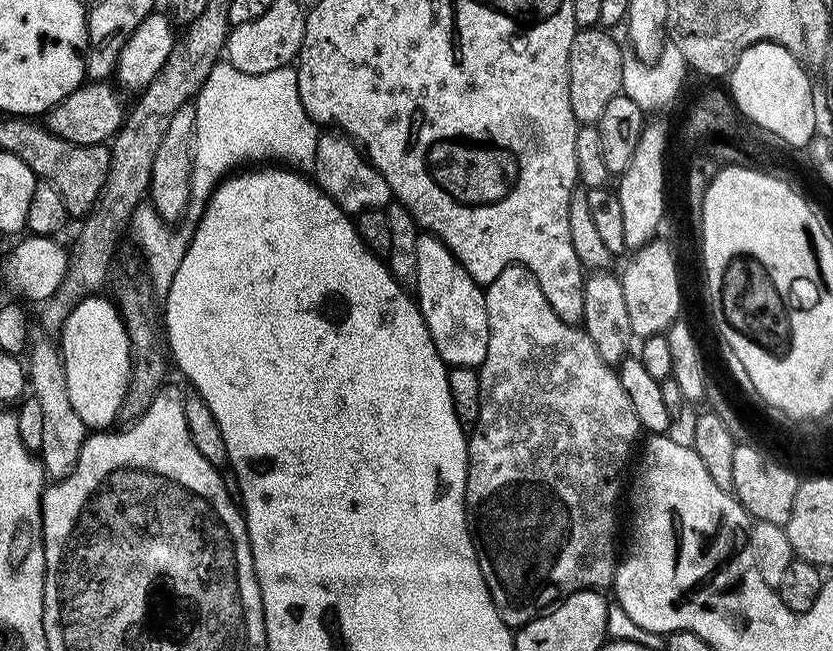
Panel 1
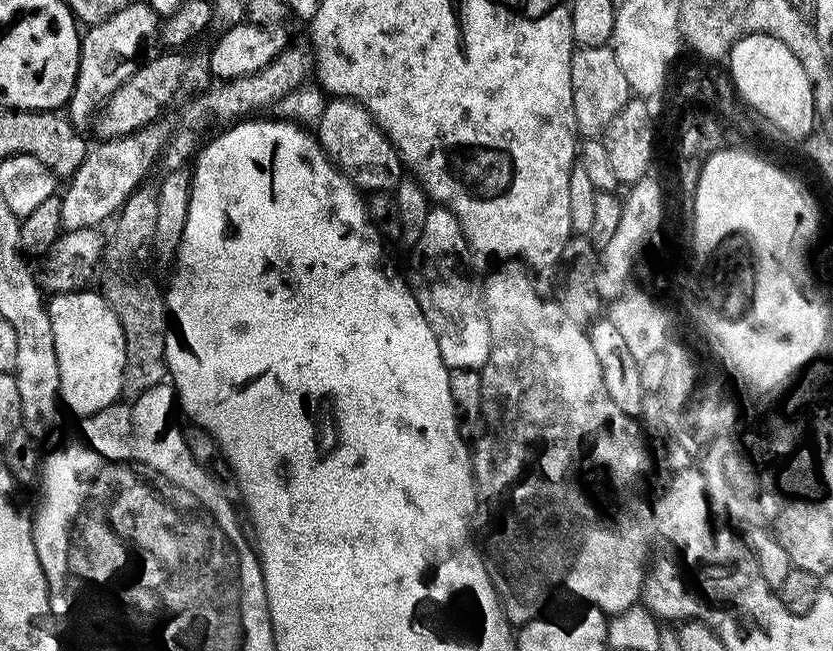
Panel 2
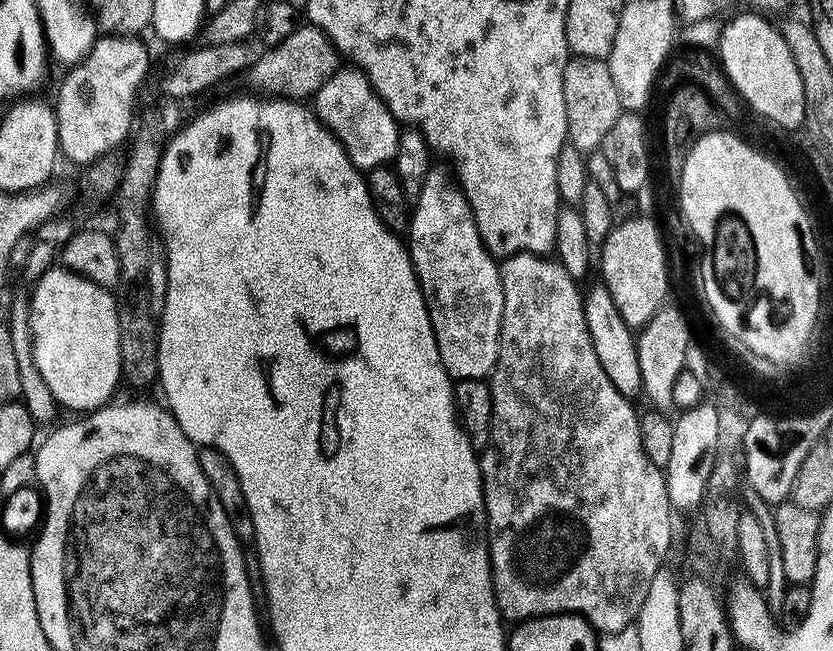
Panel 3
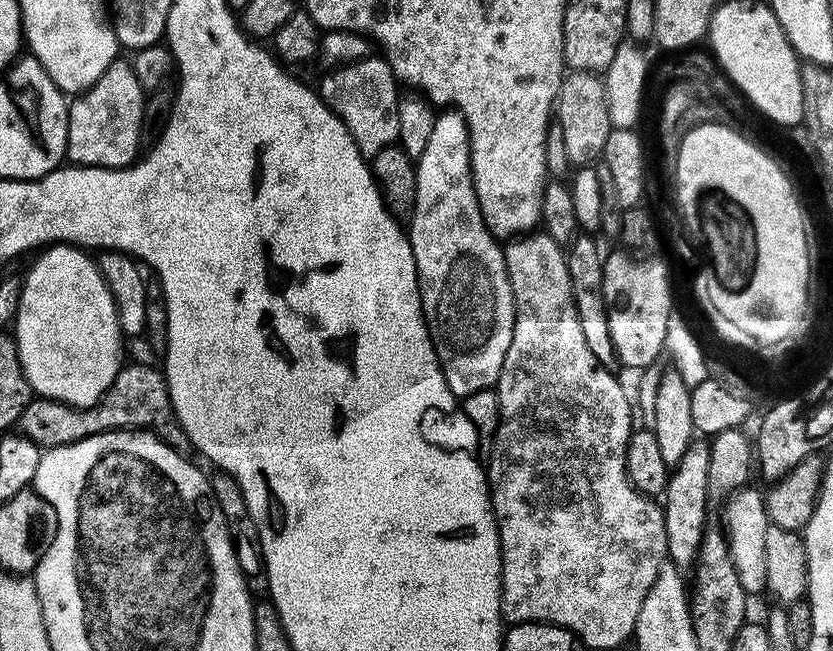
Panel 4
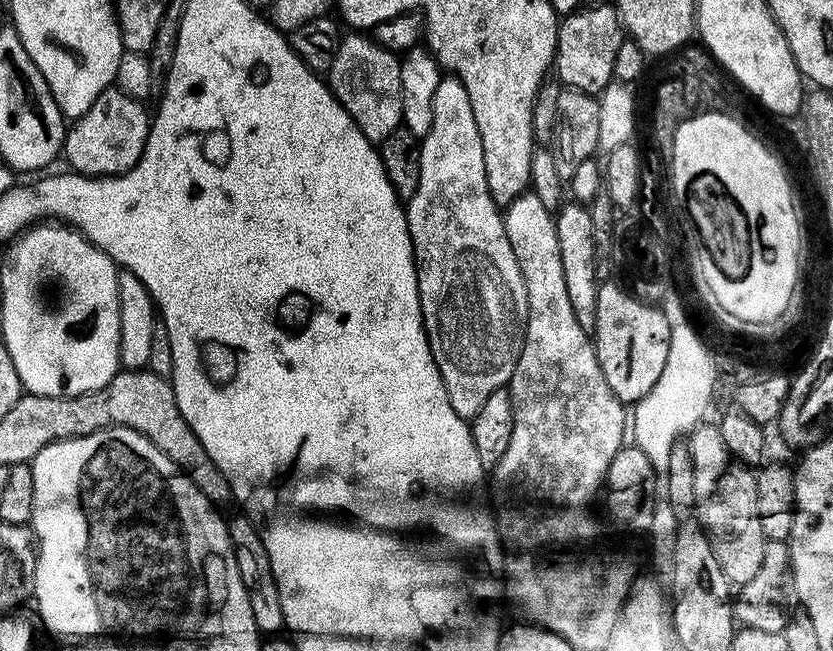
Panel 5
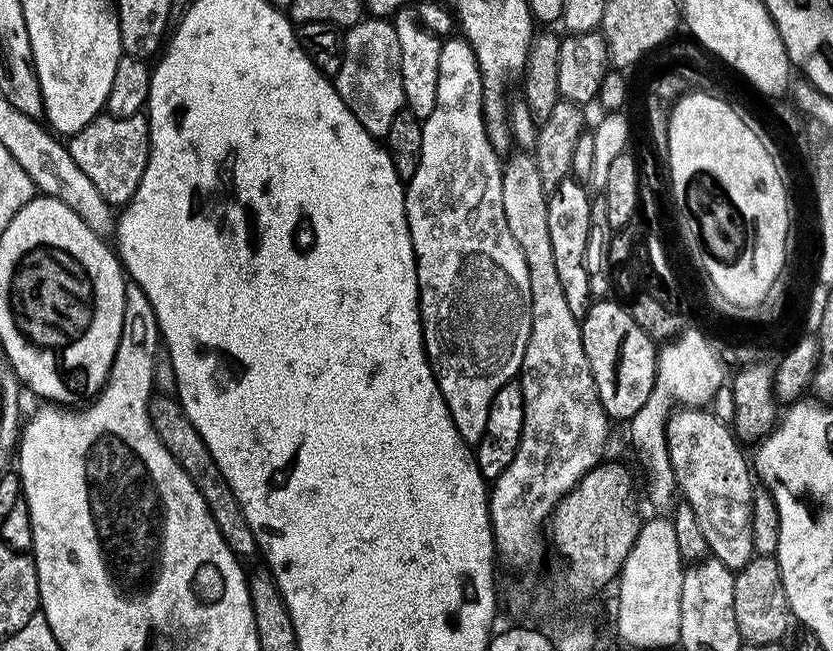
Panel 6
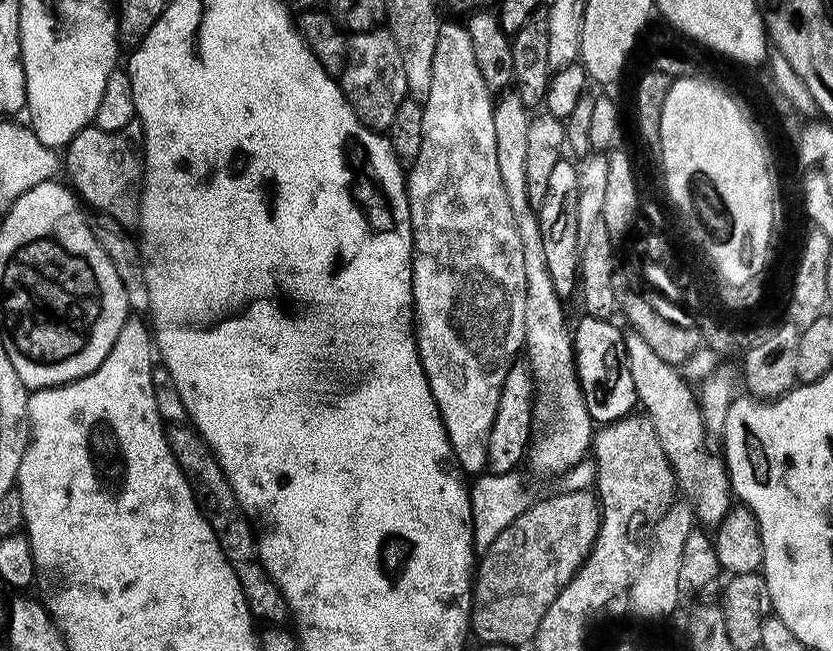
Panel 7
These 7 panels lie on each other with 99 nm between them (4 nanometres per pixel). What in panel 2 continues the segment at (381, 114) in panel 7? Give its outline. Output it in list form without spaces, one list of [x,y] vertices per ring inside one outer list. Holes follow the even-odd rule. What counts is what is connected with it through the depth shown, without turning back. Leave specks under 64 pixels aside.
[[[343,98],[329,99],[324,105],[319,120],[315,121],[314,135],[320,142],[321,150],[324,151],[329,160],[332,161],[333,166],[335,166],[339,172],[344,173],[348,181],[355,184],[361,193],[395,193],[396,187],[400,185],[402,179],[400,156],[397,155],[391,142],[388,141],[384,131],[372,121],[370,114],[357,100],[345,100]]]

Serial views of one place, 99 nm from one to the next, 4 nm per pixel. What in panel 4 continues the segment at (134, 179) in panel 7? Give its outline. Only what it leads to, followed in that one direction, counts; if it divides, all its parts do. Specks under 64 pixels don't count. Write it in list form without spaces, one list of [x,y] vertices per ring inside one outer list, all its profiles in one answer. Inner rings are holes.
[[[117,58],[94,86],[77,95],[68,105],[67,159],[85,168],[129,167],[137,159],[136,151],[142,140],[145,99],[146,89],[138,82],[135,67],[129,61],[127,64],[124,58]]]

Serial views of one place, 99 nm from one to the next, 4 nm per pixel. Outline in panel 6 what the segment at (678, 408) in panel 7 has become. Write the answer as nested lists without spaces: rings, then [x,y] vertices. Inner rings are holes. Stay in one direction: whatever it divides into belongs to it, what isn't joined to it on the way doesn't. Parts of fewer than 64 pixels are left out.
[[[684,406],[673,411],[668,418],[667,433],[670,466],[673,467],[676,487],[683,503],[688,504],[690,510],[694,510],[694,518],[698,518],[698,527],[706,538],[711,559],[733,570],[744,568],[754,557],[751,534],[754,472],[746,452],[744,456],[740,449],[741,441],[725,421],[717,418],[715,412],[703,407]]]

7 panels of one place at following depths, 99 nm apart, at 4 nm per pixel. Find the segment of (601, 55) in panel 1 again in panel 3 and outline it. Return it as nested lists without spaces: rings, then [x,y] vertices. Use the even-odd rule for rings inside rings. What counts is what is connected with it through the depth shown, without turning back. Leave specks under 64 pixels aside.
[[[569,59],[562,78],[562,95],[566,97],[567,143],[585,154],[597,151],[622,115],[618,86],[614,86],[614,74],[610,74],[607,60]]]

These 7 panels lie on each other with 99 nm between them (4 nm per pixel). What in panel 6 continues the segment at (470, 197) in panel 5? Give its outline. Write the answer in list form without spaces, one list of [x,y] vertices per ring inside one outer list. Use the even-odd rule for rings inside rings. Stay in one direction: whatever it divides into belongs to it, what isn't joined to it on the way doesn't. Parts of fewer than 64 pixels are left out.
[[[452,36],[442,43],[442,54],[438,61],[438,102],[434,106],[434,114],[423,121],[422,158],[418,162],[418,170],[411,180],[407,181],[404,194],[406,206],[406,222],[410,230],[410,238],[416,255],[416,273],[418,274],[418,290],[420,291],[420,325],[424,331],[424,349],[428,355],[428,364],[432,367],[434,378],[438,382],[438,390],[450,410],[450,418],[454,418],[454,426],[458,434],[462,434],[469,446],[480,443],[486,430],[486,417],[490,414],[490,402],[494,402],[494,394],[502,390],[502,386],[513,383],[519,377],[520,367],[526,354],[526,346],[530,342],[530,326],[532,325],[532,299],[530,298],[530,270],[526,270],[526,258],[522,258],[522,250],[518,250],[518,242],[514,242],[514,234],[510,234],[510,226],[506,226],[506,210],[502,206],[502,167],[501,157],[494,150],[484,125],[484,87],[480,77],[480,67],[476,61],[472,47],[460,36]]]

